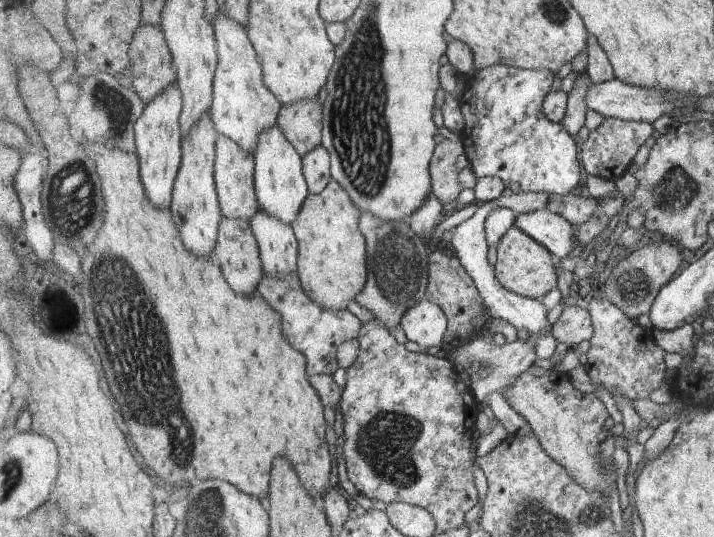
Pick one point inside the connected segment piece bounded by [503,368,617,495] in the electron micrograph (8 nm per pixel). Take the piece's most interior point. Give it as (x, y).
(571, 425)

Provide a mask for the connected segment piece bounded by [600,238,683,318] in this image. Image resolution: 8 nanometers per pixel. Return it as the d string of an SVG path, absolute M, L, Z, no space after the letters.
M663 238L656 242L640 244L612 267L610 275L600 284L603 297L620 306L631 318L649 315L661 289L675 276L683 258L679 246Z

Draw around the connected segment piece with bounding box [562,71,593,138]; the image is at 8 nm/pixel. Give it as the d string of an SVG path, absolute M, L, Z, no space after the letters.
M589 72L577 73L575 88L568 95L567 112L562 122L573 138L577 138L577 134L583 130L583 126L586 126L586 116L590 109L587 104L587 92L589 92L591 84L593 84L593 80L591 80Z

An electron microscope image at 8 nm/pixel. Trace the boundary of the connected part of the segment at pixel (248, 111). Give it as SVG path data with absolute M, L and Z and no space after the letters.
M218 7L216 9L217 14L214 20L214 29L218 42L219 64L214 78L214 101L211 108L212 118L219 136L225 134L225 136L233 138L235 142L239 143L239 146L243 146L246 151L249 150L254 155L255 150L257 150L257 144L259 144L259 136L265 130L269 130L271 126L277 124L283 104L266 86L262 60L258 51L255 50L253 42L251 42L248 28L243 26L241 22L237 22L235 18L225 16L223 12L218 11Z

